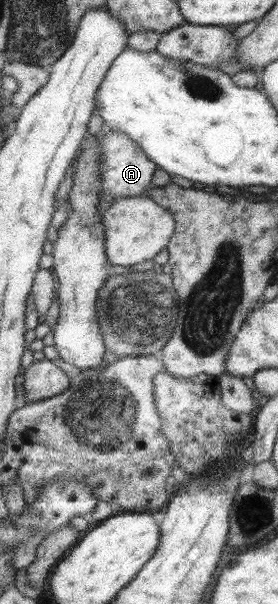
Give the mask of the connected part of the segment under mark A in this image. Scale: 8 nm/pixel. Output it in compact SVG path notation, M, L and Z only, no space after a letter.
M105 129L100 133L100 153L102 153L102 164L100 164L100 175L102 175L102 190L99 192L101 198L106 195L116 198L128 196L142 196L152 187L154 176L159 170L158 164L142 151L142 148L123 132Z

